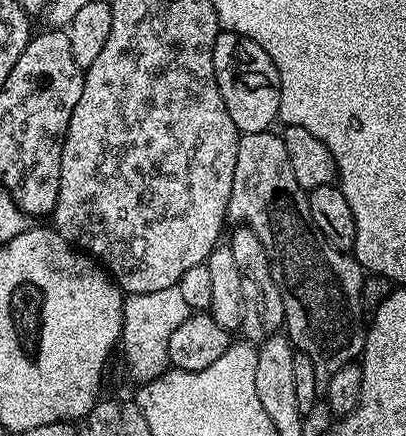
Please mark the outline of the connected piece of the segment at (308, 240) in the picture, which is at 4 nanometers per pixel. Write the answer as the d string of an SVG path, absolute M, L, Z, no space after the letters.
M269 130L240 138L227 217L232 224L250 227L265 245L281 293L285 334L298 354L313 361L317 389L326 392L329 377L363 354L365 267L354 254L333 246L313 221L307 192L293 177L282 134Z

